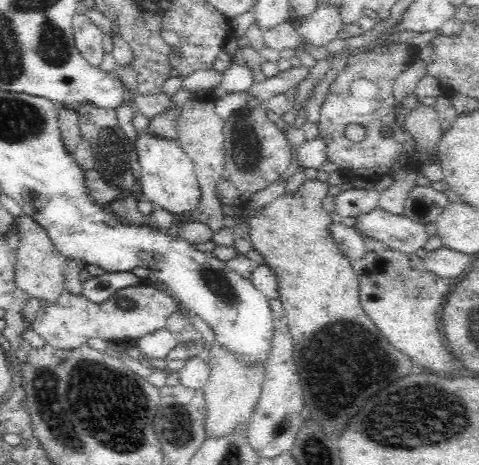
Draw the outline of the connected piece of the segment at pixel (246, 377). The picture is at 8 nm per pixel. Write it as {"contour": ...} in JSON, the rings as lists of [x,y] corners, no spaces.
{"contour":[[[214,345],[211,348],[208,369],[208,382],[201,389],[203,394],[201,427],[205,439],[222,440],[234,434],[244,433],[261,396],[264,368],[258,368],[254,372],[249,368],[241,368],[227,352],[223,352],[221,348]]]}

